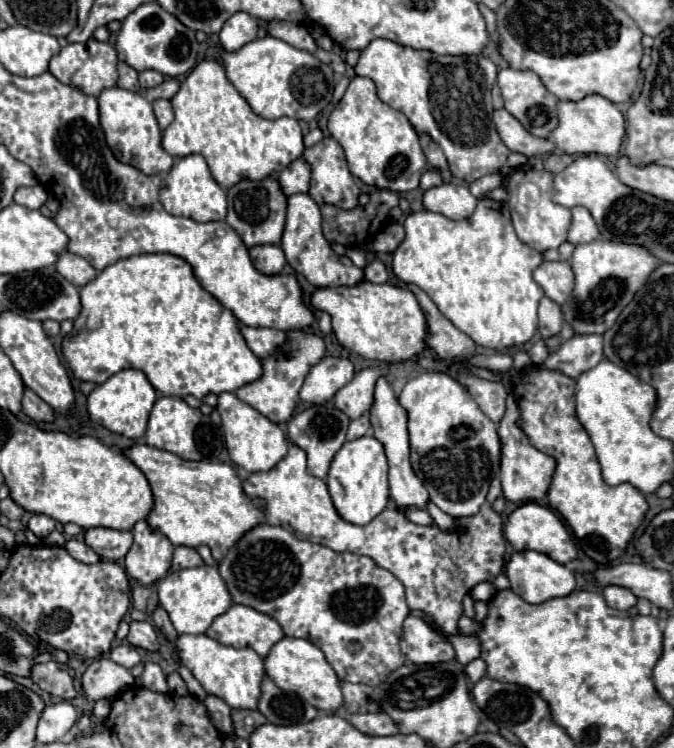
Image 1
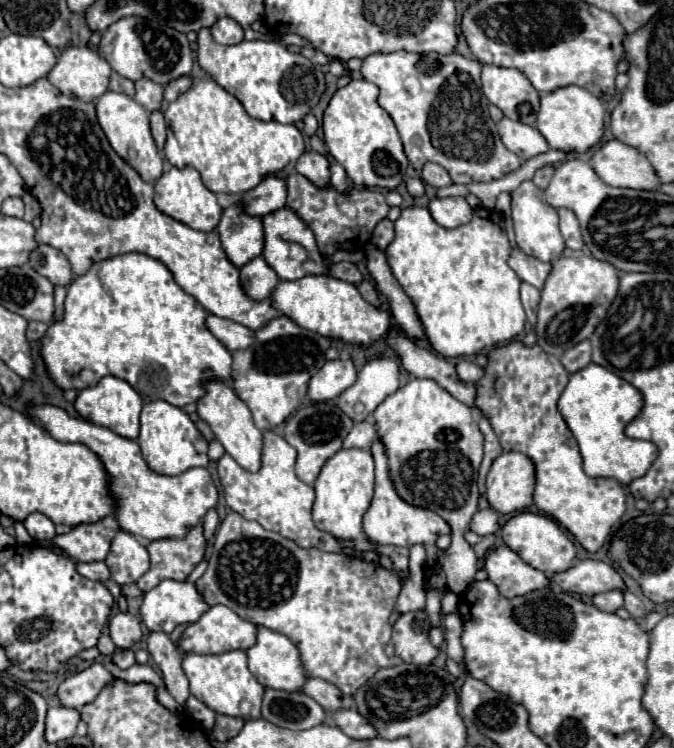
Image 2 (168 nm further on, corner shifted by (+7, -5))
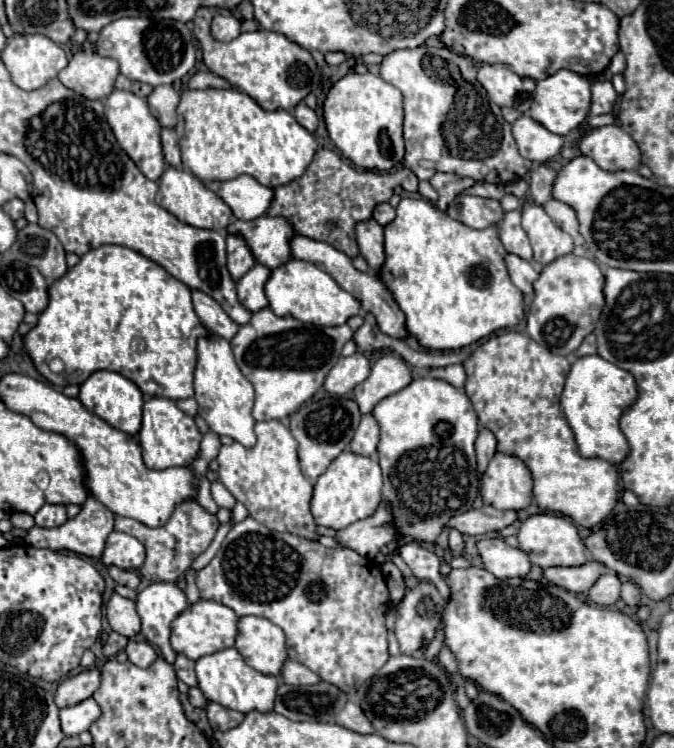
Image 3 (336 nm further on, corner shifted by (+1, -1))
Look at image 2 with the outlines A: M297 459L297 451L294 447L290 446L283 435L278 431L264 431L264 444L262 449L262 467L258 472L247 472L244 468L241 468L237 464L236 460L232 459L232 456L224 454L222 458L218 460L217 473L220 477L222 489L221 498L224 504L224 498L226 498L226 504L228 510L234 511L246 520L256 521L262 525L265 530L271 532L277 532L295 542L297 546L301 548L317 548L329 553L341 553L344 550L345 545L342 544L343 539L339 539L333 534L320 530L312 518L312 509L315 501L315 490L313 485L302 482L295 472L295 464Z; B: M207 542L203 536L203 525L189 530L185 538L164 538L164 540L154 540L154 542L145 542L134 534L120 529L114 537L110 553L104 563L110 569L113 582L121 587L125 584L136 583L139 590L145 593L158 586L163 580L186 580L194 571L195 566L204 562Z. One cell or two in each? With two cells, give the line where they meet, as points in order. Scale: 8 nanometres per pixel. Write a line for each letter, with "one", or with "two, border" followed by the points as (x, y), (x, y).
A: one
B: two, border (147, 542), (146, 549), (149, 555), (149, 568), (136, 582)

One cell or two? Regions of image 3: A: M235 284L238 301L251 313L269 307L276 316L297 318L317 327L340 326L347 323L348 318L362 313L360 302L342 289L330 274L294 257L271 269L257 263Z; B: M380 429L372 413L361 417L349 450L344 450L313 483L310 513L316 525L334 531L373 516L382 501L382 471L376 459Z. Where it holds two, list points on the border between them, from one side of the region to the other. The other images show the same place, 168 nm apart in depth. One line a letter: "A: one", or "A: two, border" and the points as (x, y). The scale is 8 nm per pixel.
A: two, border (270, 269), (262, 286), (262, 292), (269, 306)
B: two, border (348, 450), (356, 454), (375, 458)

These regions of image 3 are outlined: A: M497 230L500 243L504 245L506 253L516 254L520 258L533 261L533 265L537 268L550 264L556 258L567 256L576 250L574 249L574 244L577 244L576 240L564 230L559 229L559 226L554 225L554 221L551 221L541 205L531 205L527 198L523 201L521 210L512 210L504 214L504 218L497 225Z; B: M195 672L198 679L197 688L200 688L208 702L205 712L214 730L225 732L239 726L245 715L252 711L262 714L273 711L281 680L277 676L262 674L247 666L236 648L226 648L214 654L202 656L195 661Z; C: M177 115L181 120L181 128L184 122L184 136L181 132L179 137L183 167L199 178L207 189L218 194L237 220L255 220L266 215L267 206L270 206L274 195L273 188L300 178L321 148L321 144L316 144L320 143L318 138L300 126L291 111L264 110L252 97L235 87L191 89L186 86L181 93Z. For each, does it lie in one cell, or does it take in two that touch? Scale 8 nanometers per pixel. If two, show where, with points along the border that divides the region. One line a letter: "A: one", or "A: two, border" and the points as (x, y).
A: two, border (521, 210), (520, 224), (529, 240), (532, 260)
B: two, border (208, 702), (215, 701), (231, 709), (236, 709), (244, 715)
C: two, border (204, 183), (211, 180), (234, 179), (242, 174), (246, 174), (272, 189)

